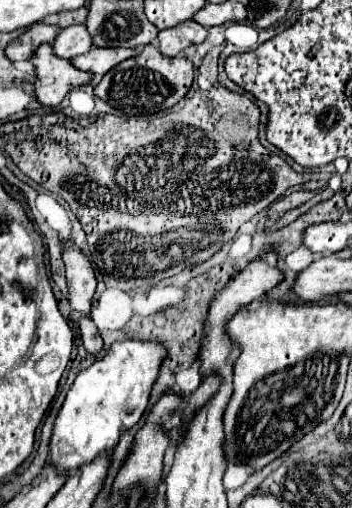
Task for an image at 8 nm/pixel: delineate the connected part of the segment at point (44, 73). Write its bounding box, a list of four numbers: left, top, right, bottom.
[29,45,91,107]

